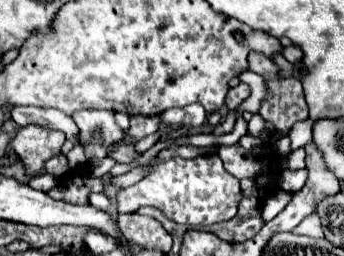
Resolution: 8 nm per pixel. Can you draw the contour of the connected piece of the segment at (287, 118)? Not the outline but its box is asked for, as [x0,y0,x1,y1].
[260,79,308,133]

